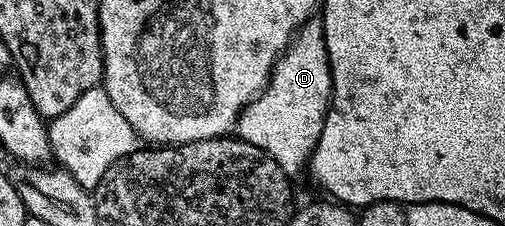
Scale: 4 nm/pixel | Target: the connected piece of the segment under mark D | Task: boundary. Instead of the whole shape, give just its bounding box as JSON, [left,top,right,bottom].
[239,16,332,177]

